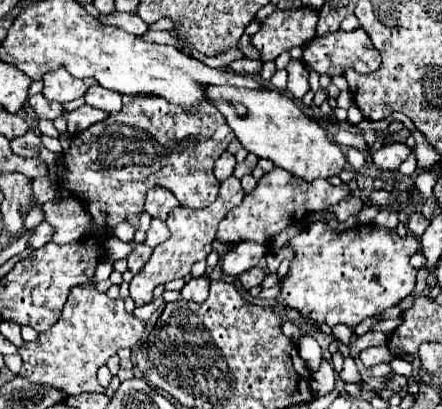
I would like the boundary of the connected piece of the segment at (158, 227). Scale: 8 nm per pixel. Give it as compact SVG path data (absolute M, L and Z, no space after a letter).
M153 218L151 220L151 228L147 230L147 238L145 238L145 244L149 244L151 248L155 248L157 244L165 242L169 238L169 228L165 226L165 222Z

